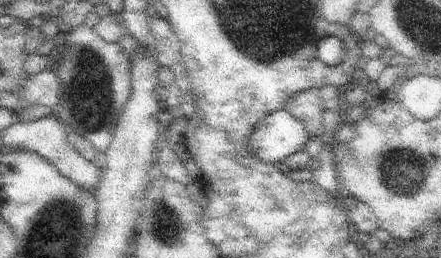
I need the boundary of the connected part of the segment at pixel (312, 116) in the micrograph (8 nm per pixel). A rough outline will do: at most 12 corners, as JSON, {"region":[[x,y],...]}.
{"region":[[319,88],[296,94],[287,109],[311,139],[323,133],[325,105]]}

